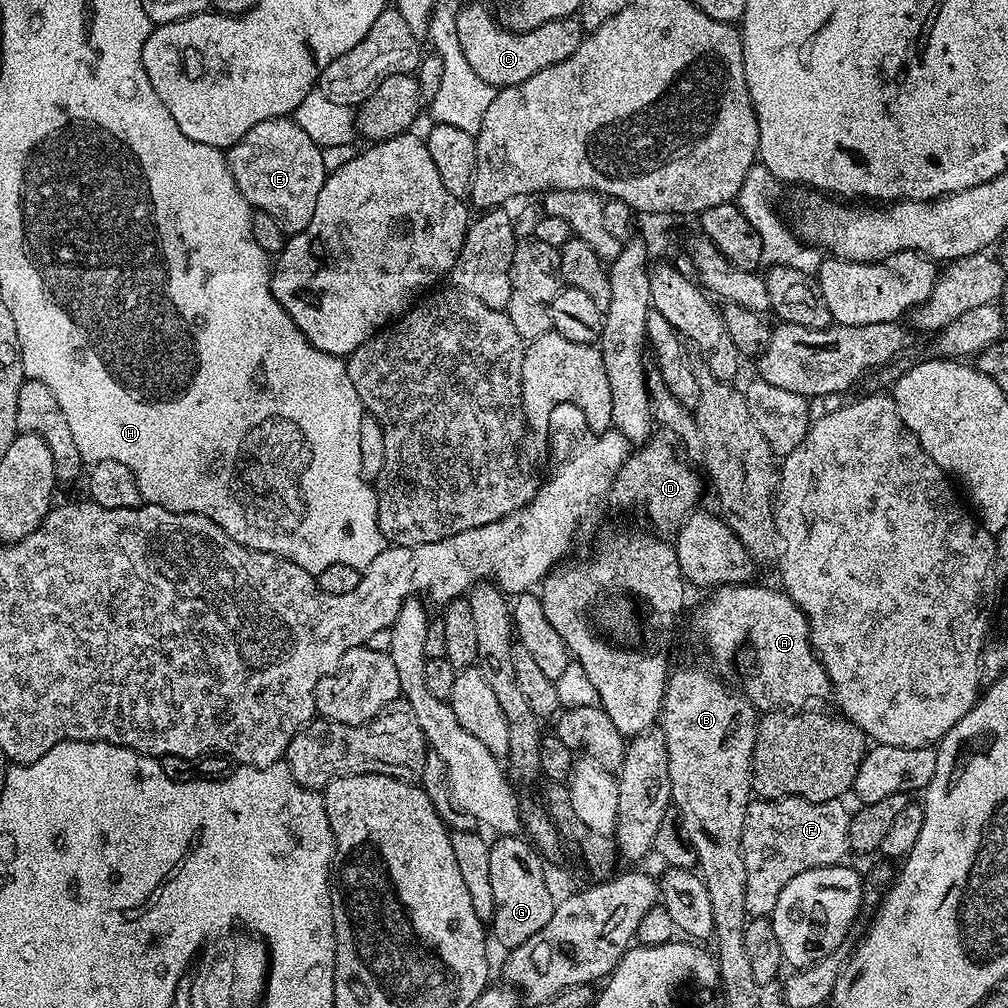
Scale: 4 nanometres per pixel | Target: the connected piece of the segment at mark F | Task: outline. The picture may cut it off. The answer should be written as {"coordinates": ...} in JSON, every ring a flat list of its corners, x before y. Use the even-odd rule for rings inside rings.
{"coordinates":[[787,796,781,800,762,800,753,799,748,806,746,814,746,822,744,823,744,833,742,834,742,854,746,862,746,910,749,917,752,918,768,918,771,917,774,910,774,902,778,902,778,894,782,894,782,886,786,886,786,882,790,882,790,878,794,878,798,874,802,874,806,870,814,870,815,868,825,868,831,864,841,863,845,859,844,855,849,855,848,835,850,834,850,824,852,817,850,808,844,805,840,800,827,800,826,802,810,802,803,800,797,796]]}

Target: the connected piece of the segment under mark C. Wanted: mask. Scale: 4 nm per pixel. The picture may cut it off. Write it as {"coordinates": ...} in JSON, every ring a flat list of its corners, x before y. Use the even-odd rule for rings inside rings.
{"coordinates":[[468,4,455,13,457,35,466,61,473,71,497,90,524,82,547,66,557,65,565,58,570,58,584,41,586,30,579,19,563,16,551,19,533,31,511,32,502,27,493,13,480,4]]}

